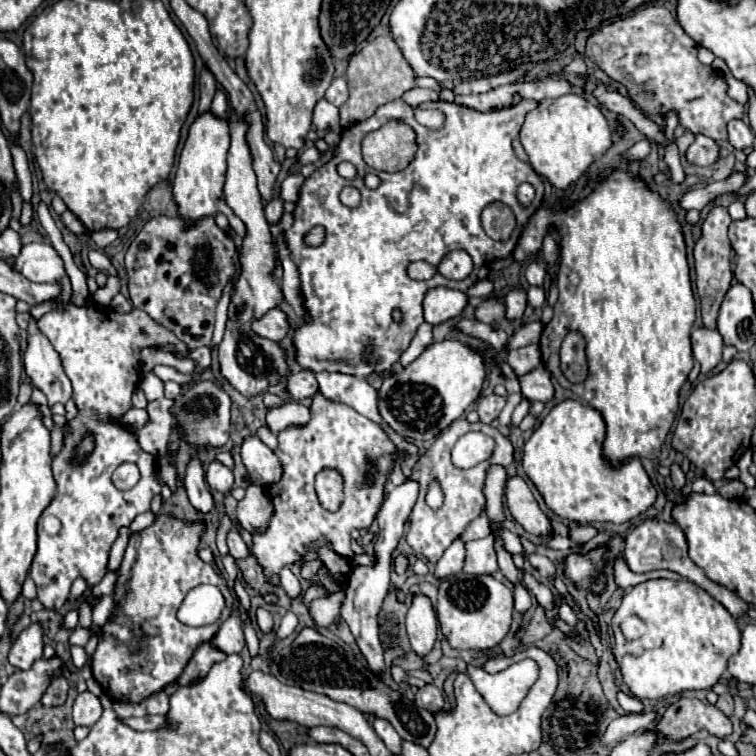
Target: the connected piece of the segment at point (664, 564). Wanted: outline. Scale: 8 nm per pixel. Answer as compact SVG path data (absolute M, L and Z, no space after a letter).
M645 520L641 522L639 526L635 526L627 538L625 538L625 560L627 560L627 566L633 570L633 572L651 572L651 570L671 570L671 572L677 572L679 576L695 582L697 586L701 586L703 590L707 590L715 600L719 600L729 612L731 616L737 620L737 618L743 618L745 612L749 610L749 604L743 602L743 598L739 598L739 594L735 594L733 590L727 590L725 586L713 582L711 578L707 578L707 574L697 566L693 564L693 560L689 558L687 554L687 540L685 540L685 534L681 532L679 526L675 526L673 522L661 522L661 520Z

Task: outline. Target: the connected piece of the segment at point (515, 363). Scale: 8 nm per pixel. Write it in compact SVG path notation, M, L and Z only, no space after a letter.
M535 344L525 346L525 348L517 348L517 350L509 350L507 354L507 364L513 368L513 372L517 376L523 376L527 372L531 372L533 368L537 368L541 364L541 354L539 348Z

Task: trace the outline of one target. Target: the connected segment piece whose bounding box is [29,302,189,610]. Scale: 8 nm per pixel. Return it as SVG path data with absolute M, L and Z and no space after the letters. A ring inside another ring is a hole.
M67 302L63 310L53 308L37 324L59 352L79 408L79 416L69 420L71 432L65 436L63 450L53 458L57 494L39 518L39 544L29 568L37 584L39 602L45 608L59 610L67 602L75 578L85 578L89 586L99 584L107 574L109 552L119 528L129 526L137 514L147 512L153 496L161 492L155 480L155 458L141 450L131 430L121 426L121 416L131 408L131 394L139 383L139 354L143 348L165 350L173 346L177 358L187 358L189 348L137 308L121 314L113 308L99 308L93 302L85 306ZM83 434L95 438L95 450L87 454L85 462L73 464L71 456L75 456L75 446L83 440ZM117 460L131 460L141 472L139 484L131 490L117 490L111 482Z

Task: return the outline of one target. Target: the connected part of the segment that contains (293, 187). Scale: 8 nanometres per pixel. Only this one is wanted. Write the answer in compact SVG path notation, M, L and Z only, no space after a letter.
M291 174L291 176L287 176L285 180L283 180L283 184L281 184L281 198L285 200L285 202L297 202L297 198L299 198L299 190L301 190L301 186L303 186L303 182L305 182L305 178L303 178L303 174Z

